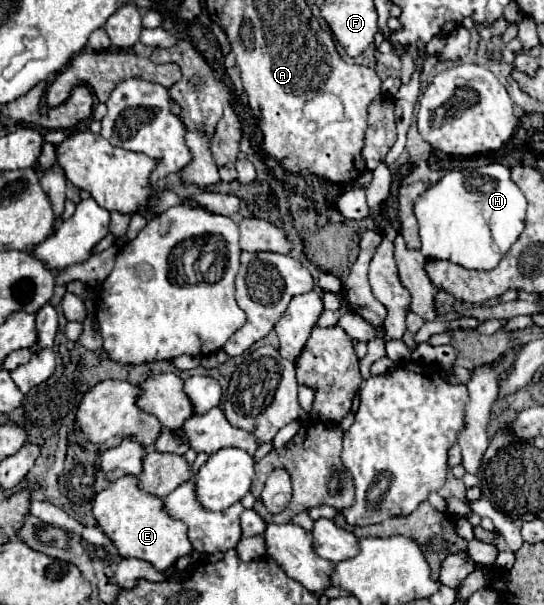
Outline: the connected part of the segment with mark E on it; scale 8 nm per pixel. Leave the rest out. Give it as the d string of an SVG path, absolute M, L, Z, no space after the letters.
M123 476L101 490L93 500L93 516L101 530L113 540L121 556L133 556L153 564L157 570L167 570L179 558L193 554L193 544L187 534L187 524L171 518L165 502L139 488L137 476Z

